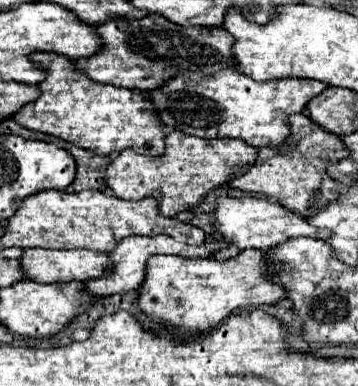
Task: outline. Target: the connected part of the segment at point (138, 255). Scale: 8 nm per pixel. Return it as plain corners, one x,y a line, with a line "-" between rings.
133,236
133,238
125,238
123,242
119,242
117,250
109,252
111,260
113,260
113,272
105,278
85,282
85,290
89,294
95,294
95,296
111,296
111,294
117,294
117,292
137,290
141,286
141,282
145,280
147,262
153,254
175,254
175,256
183,256
183,258
193,260
193,258
209,258
225,246
229,246
225,240
209,240
203,246
189,246
189,244
177,242
175,238
169,238
169,236

